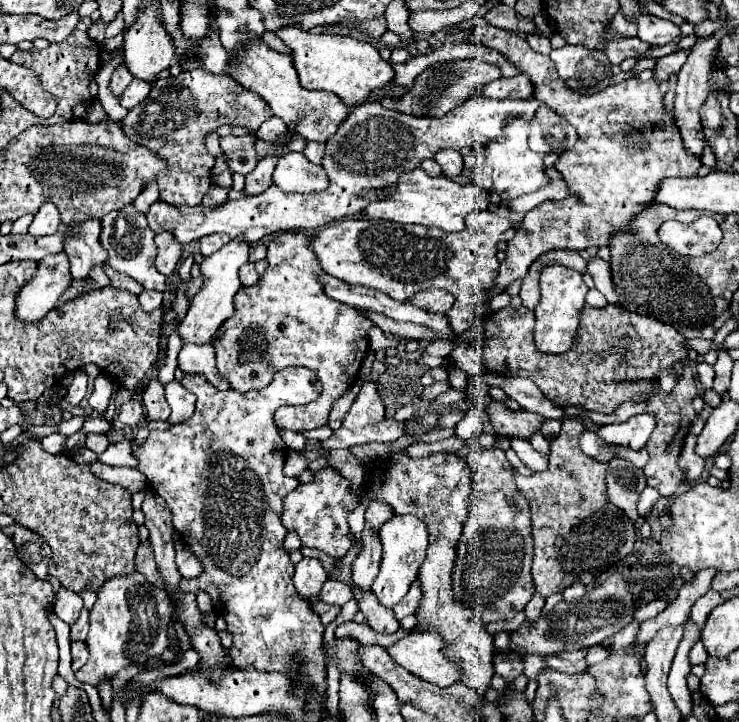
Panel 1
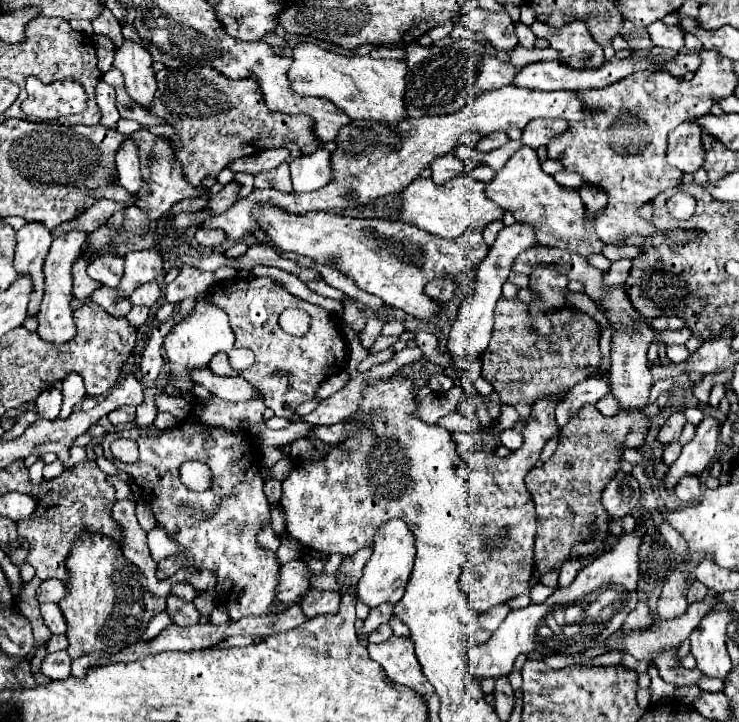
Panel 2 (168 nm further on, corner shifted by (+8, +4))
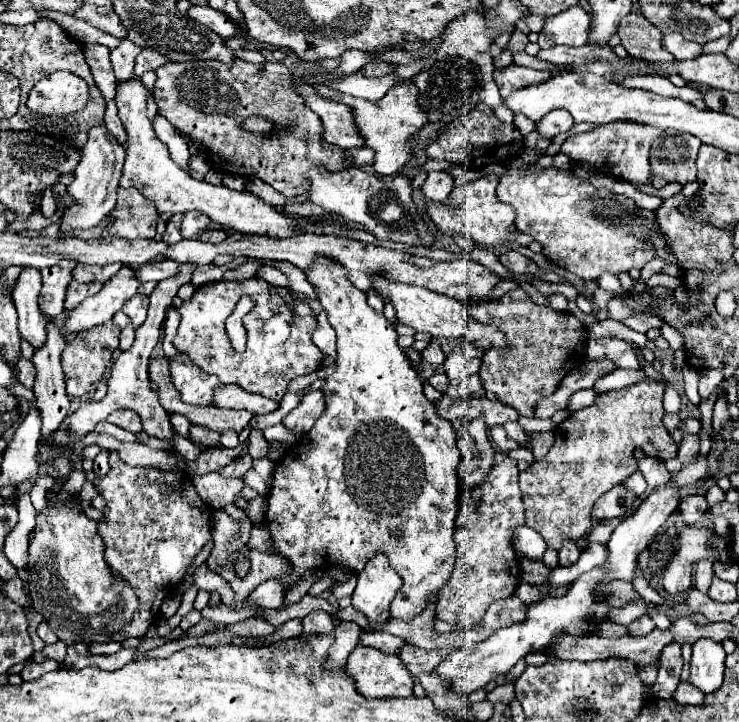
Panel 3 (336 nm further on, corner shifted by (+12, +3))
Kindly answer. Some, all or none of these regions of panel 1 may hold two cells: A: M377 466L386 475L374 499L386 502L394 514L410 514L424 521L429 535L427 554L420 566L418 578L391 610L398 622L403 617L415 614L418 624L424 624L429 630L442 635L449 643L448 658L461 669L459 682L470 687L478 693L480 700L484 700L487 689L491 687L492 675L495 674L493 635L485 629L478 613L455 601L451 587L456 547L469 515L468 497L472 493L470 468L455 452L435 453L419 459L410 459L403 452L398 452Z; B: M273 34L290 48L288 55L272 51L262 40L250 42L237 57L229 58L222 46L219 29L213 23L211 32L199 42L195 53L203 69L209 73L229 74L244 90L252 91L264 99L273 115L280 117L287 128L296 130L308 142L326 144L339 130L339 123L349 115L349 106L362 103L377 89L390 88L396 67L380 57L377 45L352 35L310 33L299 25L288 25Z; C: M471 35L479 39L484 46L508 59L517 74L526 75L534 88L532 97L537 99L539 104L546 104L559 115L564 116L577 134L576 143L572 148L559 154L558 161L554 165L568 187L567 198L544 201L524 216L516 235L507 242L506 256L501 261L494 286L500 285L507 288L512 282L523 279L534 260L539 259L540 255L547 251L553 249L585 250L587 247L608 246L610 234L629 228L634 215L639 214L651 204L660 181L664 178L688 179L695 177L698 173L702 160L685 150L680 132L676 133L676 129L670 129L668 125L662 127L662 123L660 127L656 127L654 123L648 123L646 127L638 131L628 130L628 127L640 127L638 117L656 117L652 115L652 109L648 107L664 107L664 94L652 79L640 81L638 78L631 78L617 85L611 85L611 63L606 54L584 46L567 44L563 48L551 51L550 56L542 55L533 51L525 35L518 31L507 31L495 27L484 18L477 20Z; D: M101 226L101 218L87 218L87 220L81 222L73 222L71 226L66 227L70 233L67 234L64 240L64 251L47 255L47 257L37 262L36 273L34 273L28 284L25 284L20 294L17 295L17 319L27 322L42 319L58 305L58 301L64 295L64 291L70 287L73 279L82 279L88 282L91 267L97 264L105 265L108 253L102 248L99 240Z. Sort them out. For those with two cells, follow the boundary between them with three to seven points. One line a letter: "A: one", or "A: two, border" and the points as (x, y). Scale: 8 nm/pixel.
A: two, border (418, 576), (422, 597), (415, 613)
B: two, border (289, 54), (298, 82), (302, 86), (317, 91), (331, 91), (348, 106)
C: two, border (549, 56), (555, 66), (556, 75), (572, 91), (590, 94), (610, 85)
D: two, border (64, 251), (68, 257), (69, 273), (73, 278)

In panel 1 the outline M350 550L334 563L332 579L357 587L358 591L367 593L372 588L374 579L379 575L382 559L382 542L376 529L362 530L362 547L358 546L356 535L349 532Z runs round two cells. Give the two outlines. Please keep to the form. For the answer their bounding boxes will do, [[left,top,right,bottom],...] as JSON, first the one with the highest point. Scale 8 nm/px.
[[352,529,382,593],[330,532,359,585]]

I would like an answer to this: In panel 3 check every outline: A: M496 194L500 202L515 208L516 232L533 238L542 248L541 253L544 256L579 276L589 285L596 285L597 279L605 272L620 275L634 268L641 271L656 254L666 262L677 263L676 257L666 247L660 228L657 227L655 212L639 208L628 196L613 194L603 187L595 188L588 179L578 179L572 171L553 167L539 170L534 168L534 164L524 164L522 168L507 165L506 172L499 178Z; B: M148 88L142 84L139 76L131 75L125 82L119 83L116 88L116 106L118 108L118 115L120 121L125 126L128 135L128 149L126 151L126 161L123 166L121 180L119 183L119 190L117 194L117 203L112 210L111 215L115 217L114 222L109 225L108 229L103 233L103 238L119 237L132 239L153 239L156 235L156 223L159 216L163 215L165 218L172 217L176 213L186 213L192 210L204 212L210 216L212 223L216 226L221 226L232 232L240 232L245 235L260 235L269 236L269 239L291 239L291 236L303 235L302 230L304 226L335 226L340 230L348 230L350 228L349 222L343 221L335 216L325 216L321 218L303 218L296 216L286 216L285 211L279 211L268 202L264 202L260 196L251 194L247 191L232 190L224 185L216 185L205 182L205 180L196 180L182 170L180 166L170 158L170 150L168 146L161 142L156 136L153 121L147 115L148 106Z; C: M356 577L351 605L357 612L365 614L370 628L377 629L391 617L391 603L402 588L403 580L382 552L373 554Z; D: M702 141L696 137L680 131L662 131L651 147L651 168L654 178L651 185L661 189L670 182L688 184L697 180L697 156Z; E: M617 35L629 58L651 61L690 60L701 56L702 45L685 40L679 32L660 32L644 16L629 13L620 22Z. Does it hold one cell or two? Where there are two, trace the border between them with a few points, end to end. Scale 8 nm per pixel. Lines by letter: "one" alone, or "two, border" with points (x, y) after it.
A: one
B: two, border (119, 188), (134, 188), (155, 208), (159, 215)
C: one
D: one
E: two, border (662, 33), (660, 35), (662, 46), (675, 58)

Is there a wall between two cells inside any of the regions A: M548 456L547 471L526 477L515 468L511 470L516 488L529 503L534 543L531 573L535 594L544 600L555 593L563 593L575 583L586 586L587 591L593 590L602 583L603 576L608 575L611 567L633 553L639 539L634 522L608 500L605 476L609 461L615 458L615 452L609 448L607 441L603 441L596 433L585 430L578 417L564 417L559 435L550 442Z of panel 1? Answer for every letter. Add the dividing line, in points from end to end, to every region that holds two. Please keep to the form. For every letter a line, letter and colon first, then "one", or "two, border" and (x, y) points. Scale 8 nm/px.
A: two, border (584, 429), (578, 435), (579, 448), (592, 459), (607, 463)

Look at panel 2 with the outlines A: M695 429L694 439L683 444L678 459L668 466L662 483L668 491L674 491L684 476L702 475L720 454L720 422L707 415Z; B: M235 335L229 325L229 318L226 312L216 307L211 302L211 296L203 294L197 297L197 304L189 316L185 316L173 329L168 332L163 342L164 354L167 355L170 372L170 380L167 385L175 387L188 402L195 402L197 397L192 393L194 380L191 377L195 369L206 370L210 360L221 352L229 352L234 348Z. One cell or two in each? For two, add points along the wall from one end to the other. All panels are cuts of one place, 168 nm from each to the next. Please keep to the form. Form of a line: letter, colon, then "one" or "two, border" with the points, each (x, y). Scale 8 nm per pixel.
A: one
B: one

